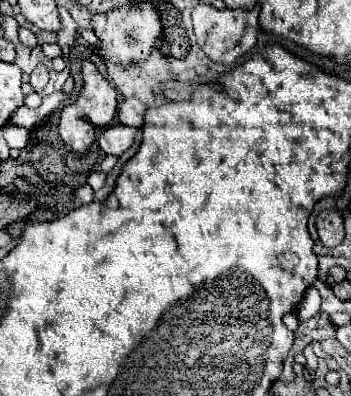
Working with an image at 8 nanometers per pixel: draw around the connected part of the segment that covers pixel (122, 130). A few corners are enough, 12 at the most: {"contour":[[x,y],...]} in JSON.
{"contour":[[120,123],[100,131],[98,145],[120,157],[134,143],[138,127]]}

